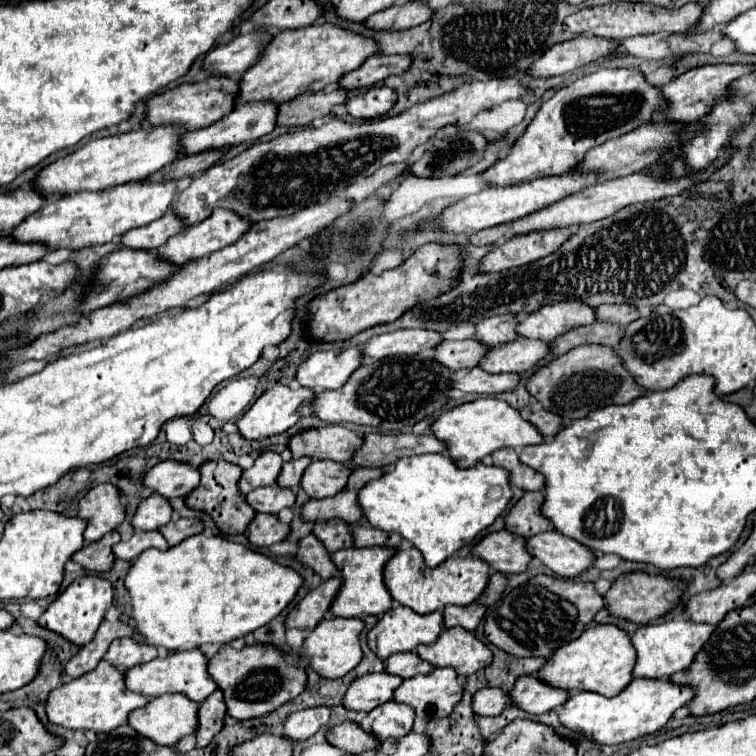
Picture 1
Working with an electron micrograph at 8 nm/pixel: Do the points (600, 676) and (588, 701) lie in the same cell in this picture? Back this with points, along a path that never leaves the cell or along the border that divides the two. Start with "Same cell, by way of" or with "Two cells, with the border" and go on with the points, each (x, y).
Two cells, with the border (571, 692), (584, 690), (598, 692), (608, 697), (617, 696), (617, 694), (620, 694), (627, 688), (634, 678)

